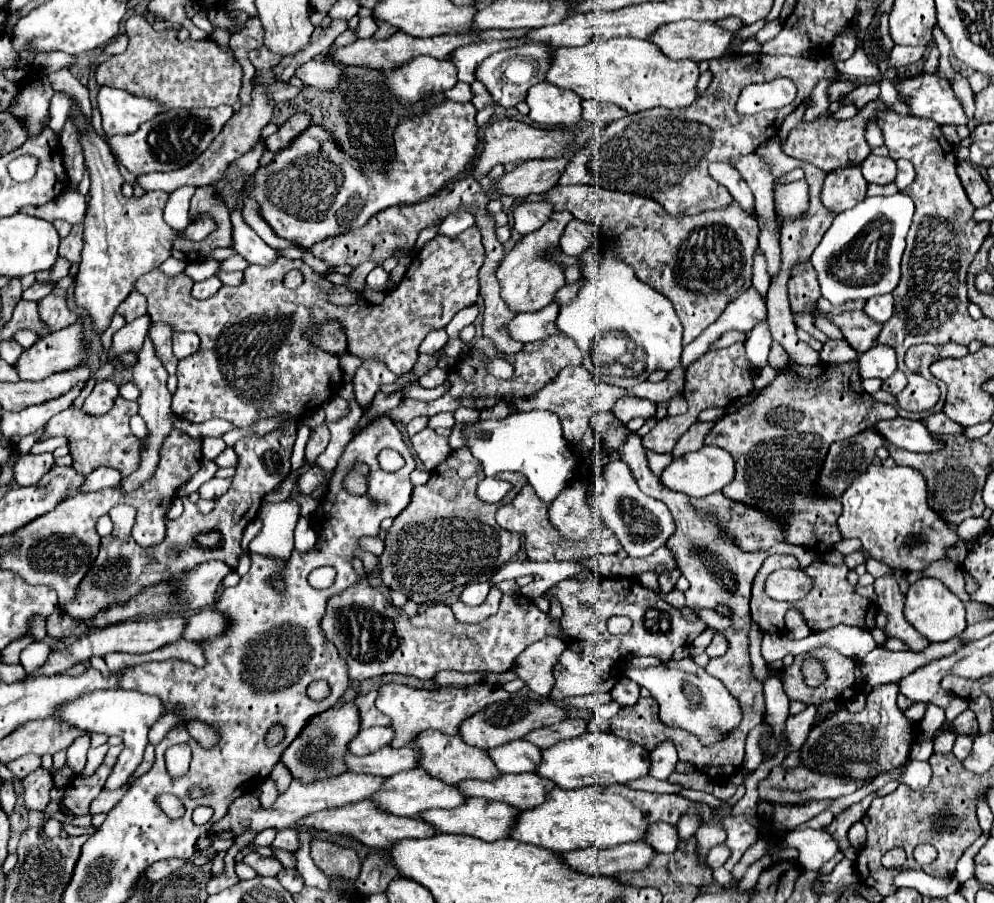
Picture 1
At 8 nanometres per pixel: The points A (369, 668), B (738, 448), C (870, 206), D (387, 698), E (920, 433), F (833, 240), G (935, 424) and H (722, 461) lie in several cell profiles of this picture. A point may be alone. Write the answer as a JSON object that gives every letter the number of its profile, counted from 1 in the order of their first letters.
{"A":1,"B":2,"C":3,"D":4,"E":5,"F":3,"G":6,"H":7}

